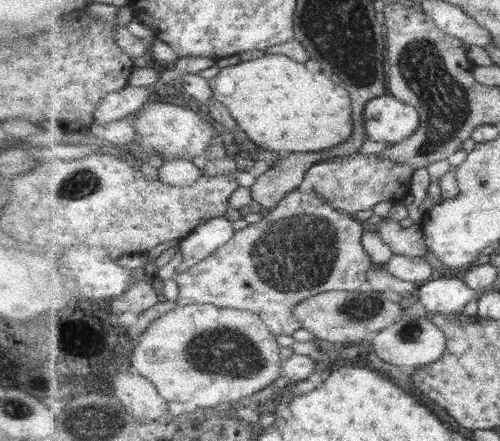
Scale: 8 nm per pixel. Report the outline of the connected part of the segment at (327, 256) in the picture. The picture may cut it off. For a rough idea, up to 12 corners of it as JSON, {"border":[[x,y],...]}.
{"border":[[295,190],[192,267],[177,305],[251,311],[274,335],[305,299],[358,291],[369,225]]}

